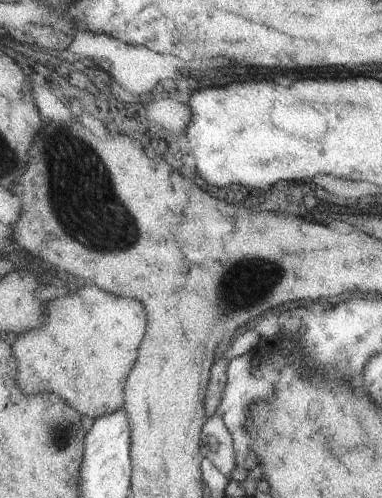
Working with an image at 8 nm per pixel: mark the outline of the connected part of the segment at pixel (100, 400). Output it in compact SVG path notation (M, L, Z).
M81 286L77 290L73 290L71 294L63 296L63 298L53 298L45 304L45 322L41 324L41 328L35 328L35 330L29 330L23 334L16 334L15 341L11 344L11 352L17 360L17 374L15 374L15 380L17 380L17 386L23 394L37 394L37 393L55 393L59 398L62 398L65 402L76 410L80 415L85 414L93 419L111 414L115 410L121 410L123 408L123 384L125 384L125 378L135 362L135 354L137 354L137 346L143 338L143 332L145 332L145 310L143 306L137 302L137 300L131 300L131 298L119 298L119 296L113 296L113 294L107 294L95 286Z

